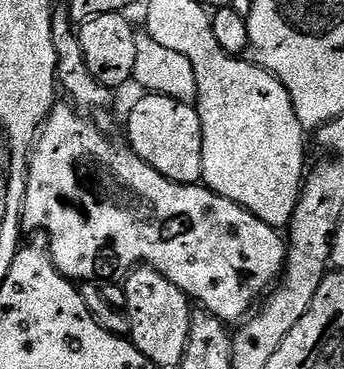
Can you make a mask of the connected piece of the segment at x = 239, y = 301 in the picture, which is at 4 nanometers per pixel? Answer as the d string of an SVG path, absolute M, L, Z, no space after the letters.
M55 103L54 109L50 111L46 123L43 124L42 130L38 134L34 150L30 153L30 173L26 183L24 206L22 207L23 229L30 234L35 232L46 234L50 240L50 256L54 260L54 265L60 270L60 274L71 282L89 282L91 280L114 282L125 277L131 270L145 266L164 274L164 278L168 278L168 282L172 282L172 286L176 286L185 296L190 297L195 305L201 306L205 311L212 313L216 318L220 318L227 325L237 325L251 315L255 305L267 295L268 290L274 287L282 275L282 269L286 262L287 245L283 233L277 228L268 226L236 202L218 196L212 189L203 186L201 183L177 184L168 178L164 178L164 174L160 174L152 166L148 166L148 162L141 160L128 146L122 145L121 148L120 145L113 144L92 121L85 120L85 118L90 118L83 115L77 107L71 106L69 103L66 104Z

